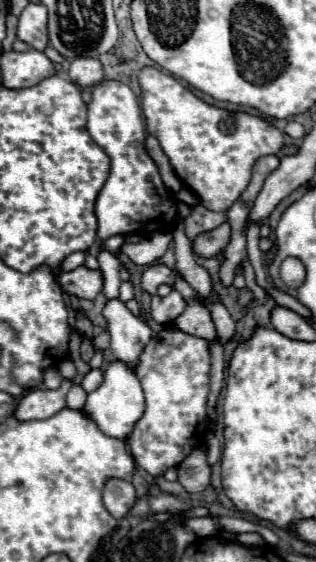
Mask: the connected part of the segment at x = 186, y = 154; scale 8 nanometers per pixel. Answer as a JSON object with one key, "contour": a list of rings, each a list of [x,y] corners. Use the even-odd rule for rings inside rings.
{"contour":[[[154,67],[140,73],[140,89],[148,133],[160,141],[178,179],[212,211],[228,211],[248,187],[256,159],[276,155],[284,145],[284,133],[266,119],[210,105],[196,97],[176,77]]]}

